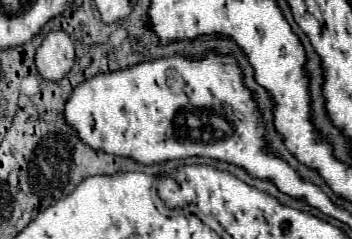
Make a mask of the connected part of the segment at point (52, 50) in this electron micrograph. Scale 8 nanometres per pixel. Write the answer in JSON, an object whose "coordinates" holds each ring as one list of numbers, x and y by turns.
{"coordinates":[[50,31,36,51,34,65,42,79,60,81,74,65,74,43,64,31]]}

